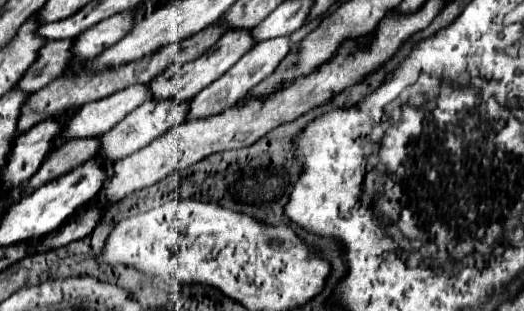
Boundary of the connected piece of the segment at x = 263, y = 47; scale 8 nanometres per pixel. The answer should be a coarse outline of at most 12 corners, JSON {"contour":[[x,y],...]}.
{"contour":[[289,37],[259,41],[195,95],[187,119],[221,113],[279,67]]}

